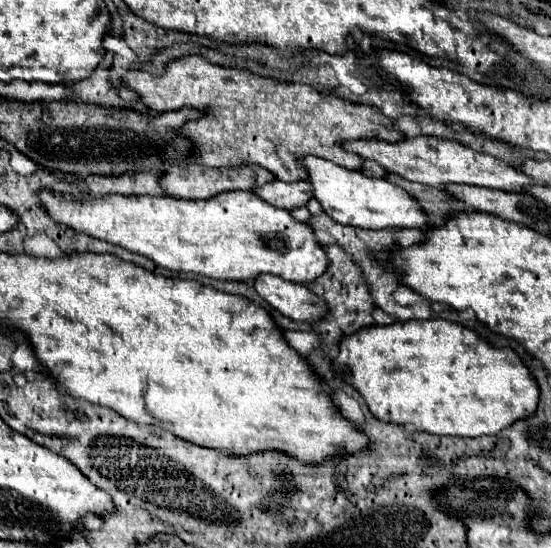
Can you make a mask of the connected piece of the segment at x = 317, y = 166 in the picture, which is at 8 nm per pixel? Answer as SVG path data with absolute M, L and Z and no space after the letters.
M305 158L305 166L309 170L309 184L315 190L315 198L323 204L325 212L341 224L351 224L367 230L431 226L429 216L421 204L401 186L395 186L383 178L367 178L361 172L347 170L323 158Z

